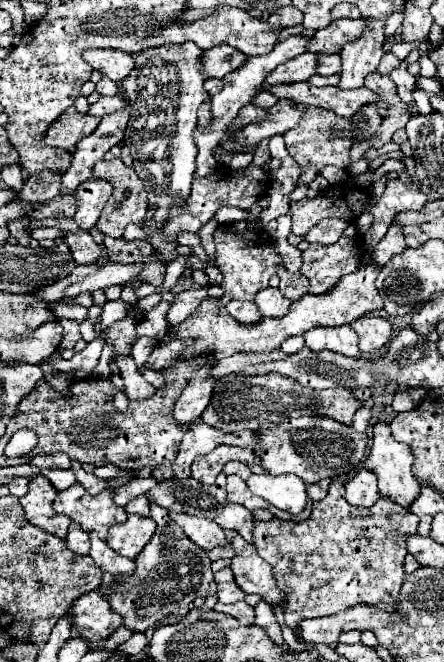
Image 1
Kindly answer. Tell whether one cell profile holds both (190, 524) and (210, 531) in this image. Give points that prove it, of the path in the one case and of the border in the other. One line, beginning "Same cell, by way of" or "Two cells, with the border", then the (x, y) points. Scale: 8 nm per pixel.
Same cell, by way of (200, 533)

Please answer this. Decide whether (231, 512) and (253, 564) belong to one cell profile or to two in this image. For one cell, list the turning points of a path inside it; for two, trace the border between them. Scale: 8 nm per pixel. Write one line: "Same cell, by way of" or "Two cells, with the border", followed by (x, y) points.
Two cells, with the border (232, 533), (235, 532), (241, 534), (244, 537), (244, 540), (253, 543)

